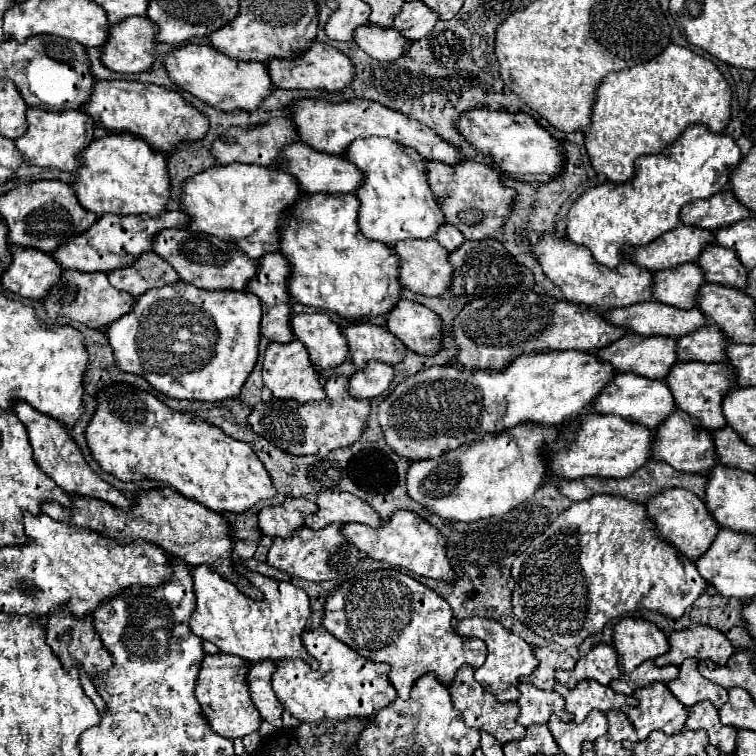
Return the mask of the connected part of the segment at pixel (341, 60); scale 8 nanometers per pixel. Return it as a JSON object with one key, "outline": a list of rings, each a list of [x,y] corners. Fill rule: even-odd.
{"outline":[[[313,41],[311,47],[297,59],[271,59],[267,63],[273,85],[281,89],[309,89],[309,91],[343,91],[355,75],[351,59],[331,45]]]}

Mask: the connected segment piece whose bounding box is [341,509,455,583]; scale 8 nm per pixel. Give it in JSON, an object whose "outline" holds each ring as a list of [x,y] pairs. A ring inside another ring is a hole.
{"outline":[[[401,509],[401,511],[393,513],[391,519],[387,523],[383,523],[381,527],[369,527],[369,525],[361,525],[361,523],[345,523],[341,527],[341,535],[345,535],[345,539],[349,539],[349,543],[357,545],[359,551],[363,551],[367,557],[385,561],[391,567],[397,567],[401,571],[413,571],[417,575],[441,579],[447,583],[455,579],[455,573],[445,555],[443,535],[431,523],[421,519],[417,513]]]}

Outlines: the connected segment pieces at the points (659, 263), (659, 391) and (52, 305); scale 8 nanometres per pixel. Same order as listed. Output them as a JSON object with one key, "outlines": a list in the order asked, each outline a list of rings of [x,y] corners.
{"outlines":[[[[679,225],[677,229],[667,231],[649,245],[631,249],[627,255],[633,263],[657,273],[663,269],[673,269],[677,265],[697,261],[705,245],[713,245],[713,231]]],[[[617,373],[615,379],[605,387],[605,391],[593,401],[593,411],[619,415],[627,421],[641,423],[655,431],[663,423],[663,419],[667,419],[675,411],[675,399],[665,381],[651,381],[635,373]]],[[[65,271],[63,279],[53,287],[53,291],[49,291],[49,295],[45,297],[43,303],[45,303],[45,309],[53,321],[61,321],[65,317],[65,319],[79,321],[79,323],[93,327],[93,329],[103,329],[103,327],[109,327],[115,319],[129,313],[135,303],[135,297],[125,291],[117,291],[109,283],[107,273]]]]}

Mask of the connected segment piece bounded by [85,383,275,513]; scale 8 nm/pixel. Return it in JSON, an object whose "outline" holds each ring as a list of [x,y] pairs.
{"outline":[[[127,383],[105,385],[95,401],[97,407],[85,429],[85,439],[91,457],[117,479],[163,481],[183,497],[195,499],[217,513],[243,513],[257,501],[275,497],[271,477],[253,449],[193,413],[173,411],[153,393]]]}

